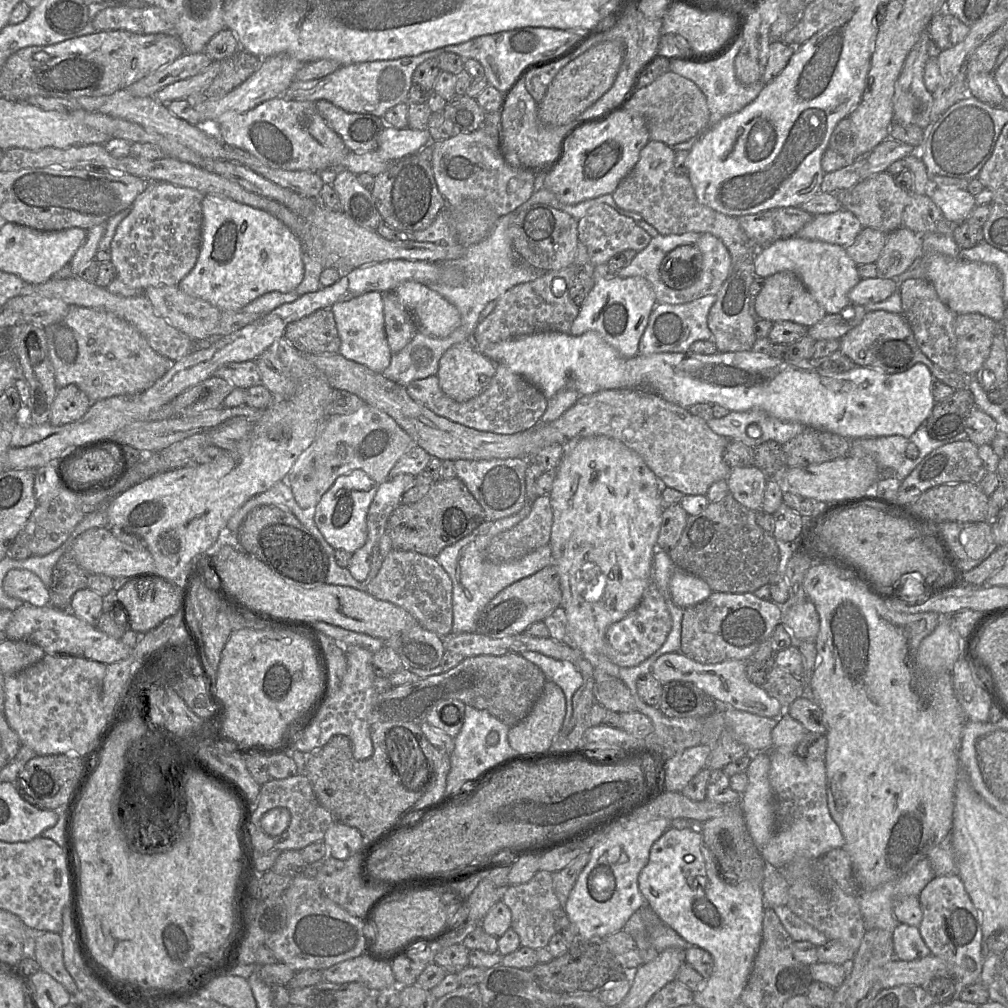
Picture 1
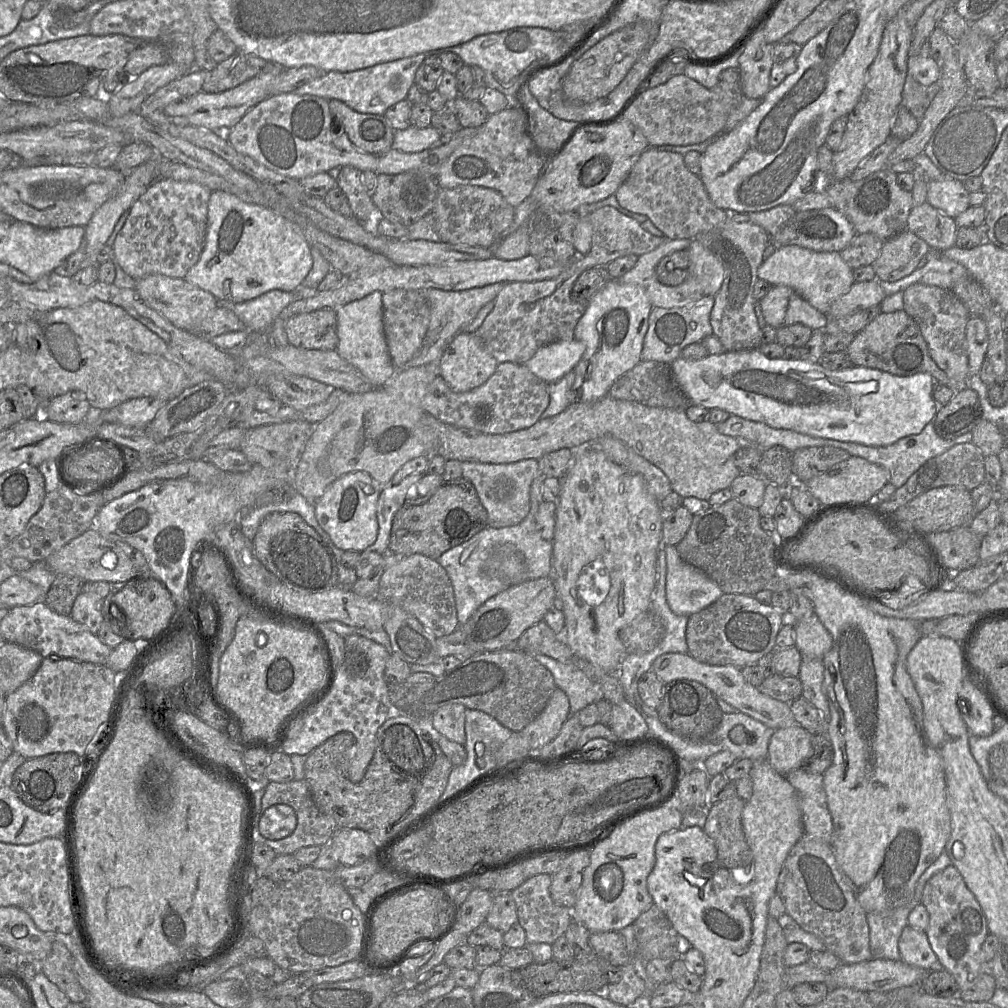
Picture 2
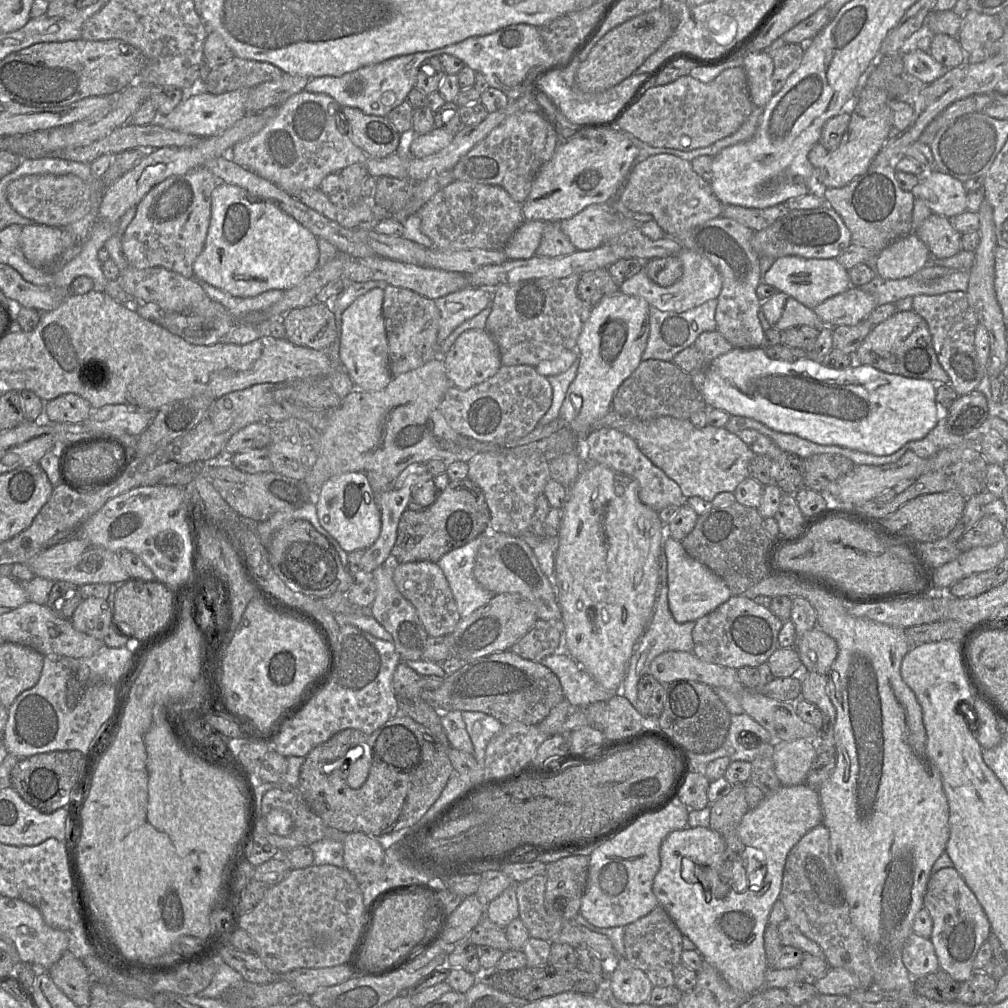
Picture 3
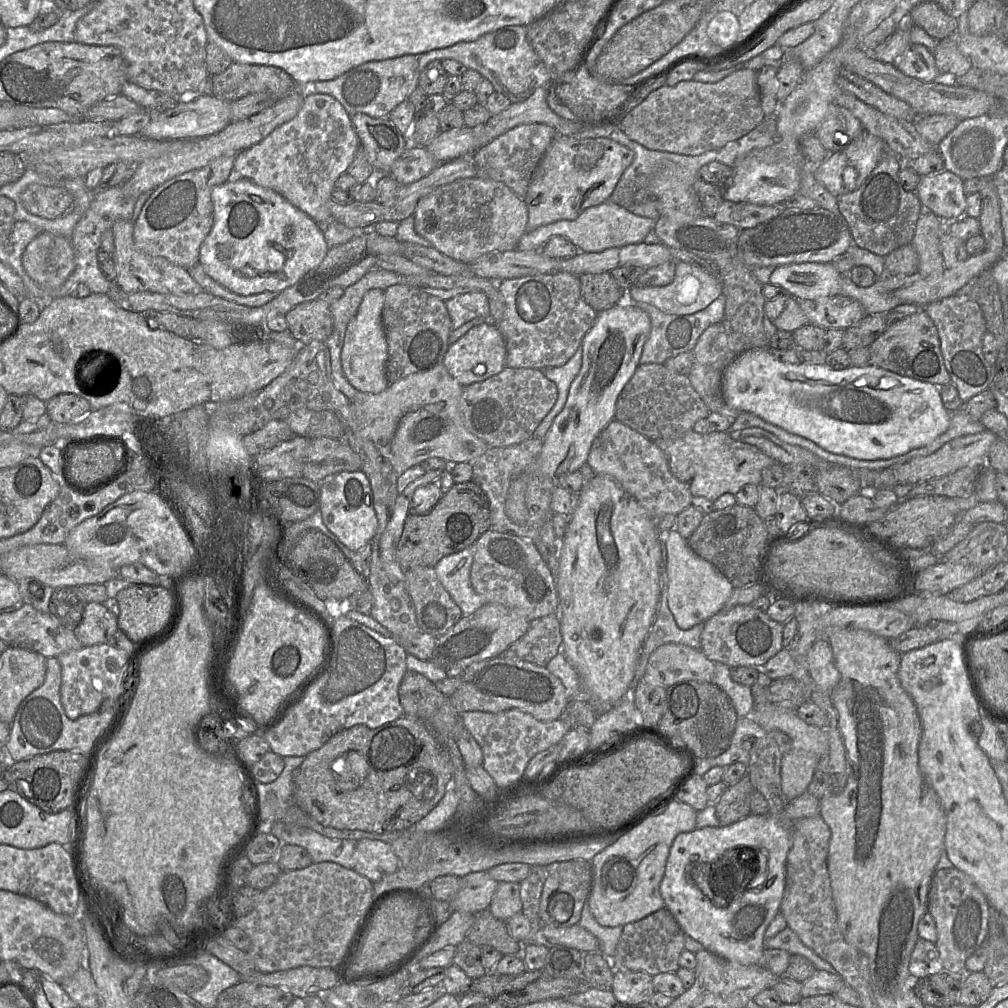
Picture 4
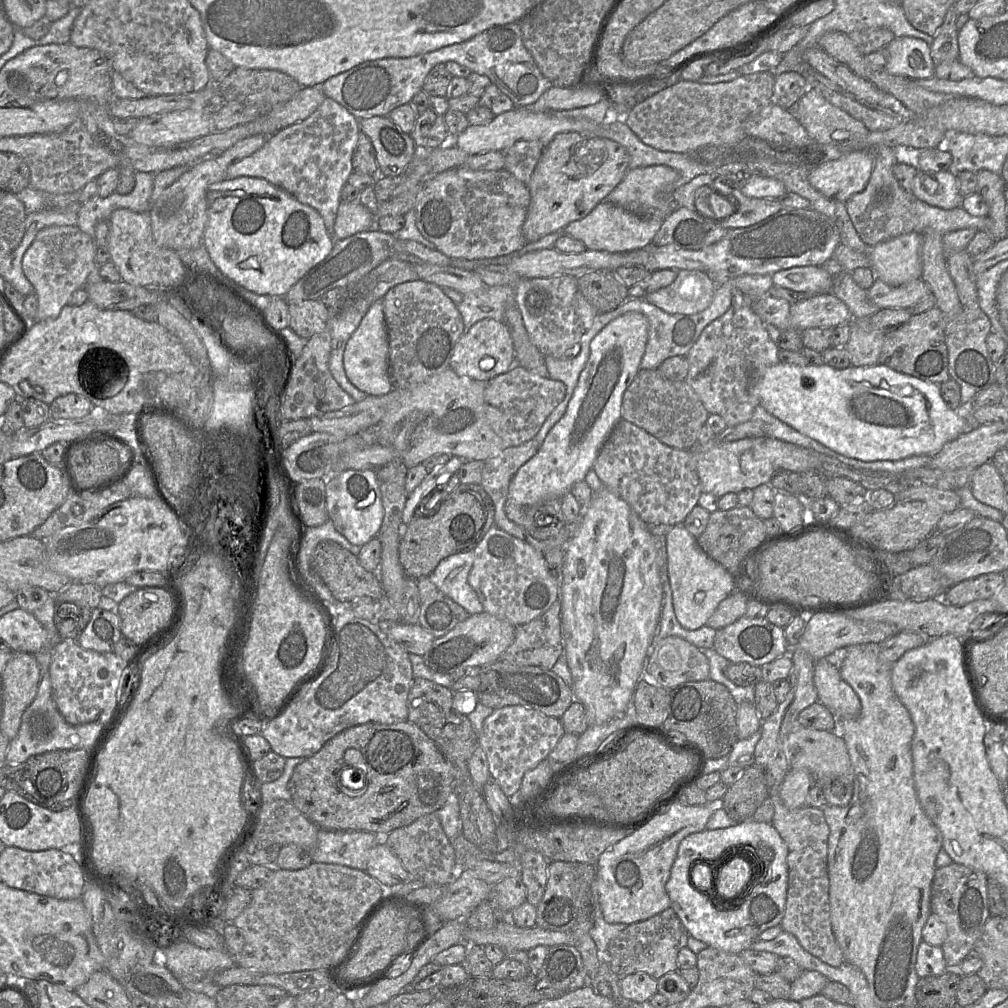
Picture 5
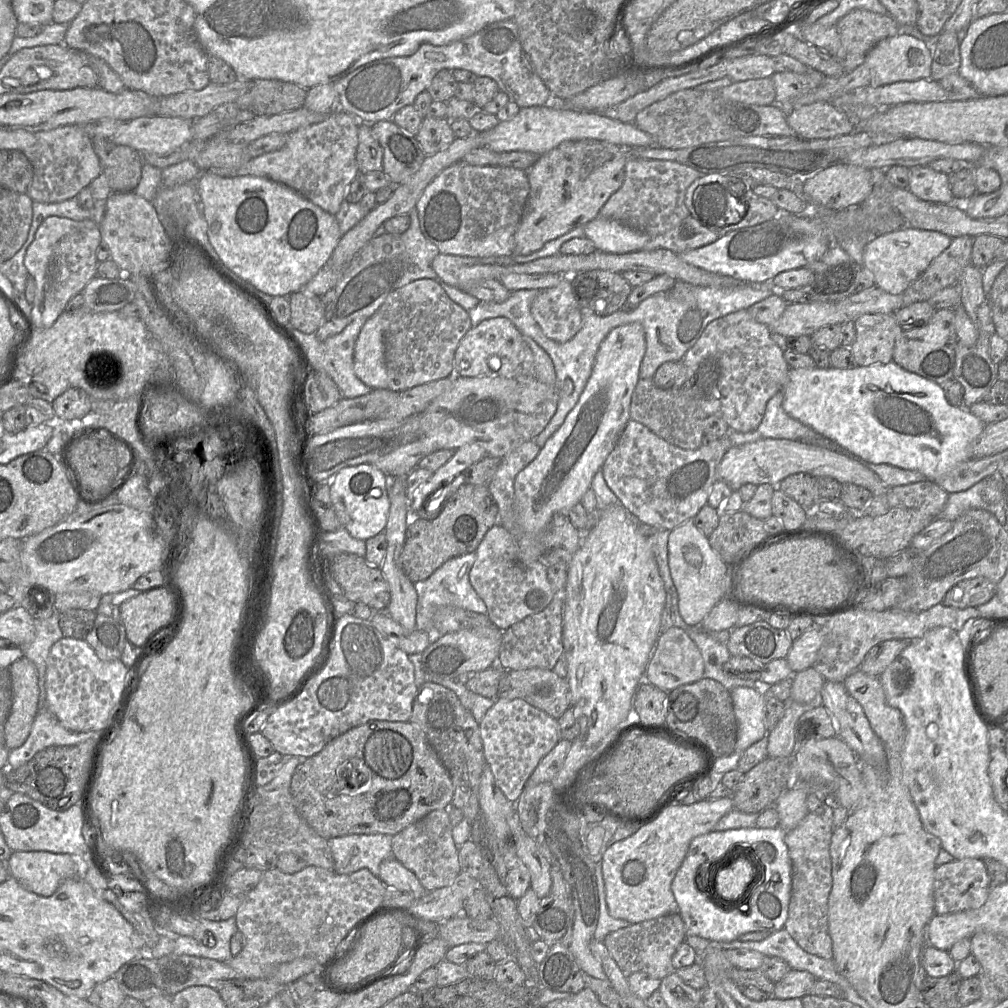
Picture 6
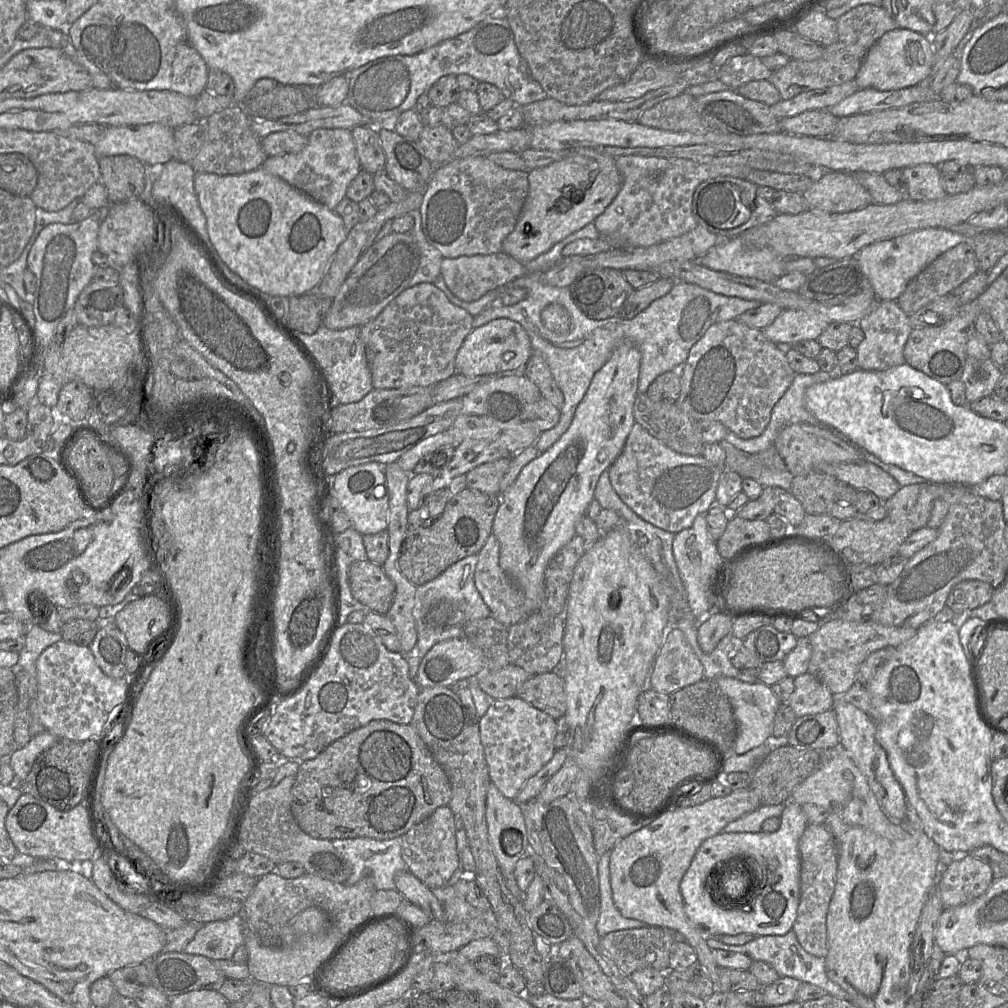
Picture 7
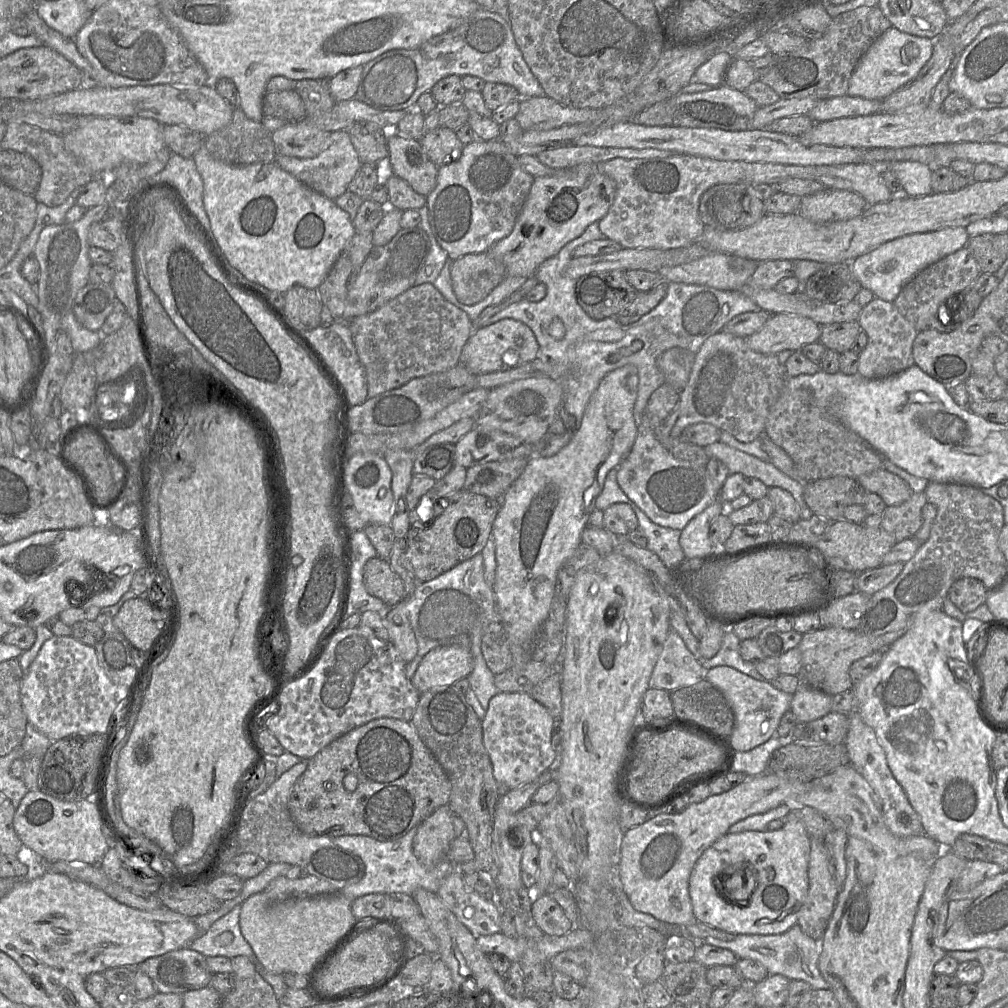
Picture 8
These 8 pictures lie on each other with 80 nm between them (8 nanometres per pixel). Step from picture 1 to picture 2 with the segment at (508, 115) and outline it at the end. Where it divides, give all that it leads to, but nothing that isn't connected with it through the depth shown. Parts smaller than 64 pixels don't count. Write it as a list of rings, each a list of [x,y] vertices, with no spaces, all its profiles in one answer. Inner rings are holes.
[[[527,82],[518,91],[516,103],[526,113],[527,132],[539,152],[558,148],[563,140],[577,128],[576,122],[556,118],[542,108],[530,93]]]

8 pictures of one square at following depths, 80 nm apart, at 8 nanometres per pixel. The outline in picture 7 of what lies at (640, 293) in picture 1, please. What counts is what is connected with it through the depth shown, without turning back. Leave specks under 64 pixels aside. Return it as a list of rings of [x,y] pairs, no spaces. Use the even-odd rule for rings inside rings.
[[[622,343],[616,347],[604,366],[594,374],[567,431],[550,448],[528,463],[507,490],[498,494],[500,505],[492,533],[500,545],[499,564],[522,594],[519,621],[542,607],[546,596],[546,570],[551,559],[576,535],[576,521],[586,514],[600,475],[608,470],[624,448],[635,424],[633,406],[638,394],[640,362],[641,353],[634,345]]]

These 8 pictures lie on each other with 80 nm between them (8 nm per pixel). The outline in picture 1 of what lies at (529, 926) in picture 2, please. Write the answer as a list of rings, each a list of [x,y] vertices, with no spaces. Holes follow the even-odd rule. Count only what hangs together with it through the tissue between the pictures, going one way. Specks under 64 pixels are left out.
[[[538,871],[526,883],[509,885],[502,892],[503,901],[511,911],[511,928],[519,935],[520,944],[532,949],[546,948],[551,937],[556,933],[554,912],[562,905],[554,891],[552,873]]]

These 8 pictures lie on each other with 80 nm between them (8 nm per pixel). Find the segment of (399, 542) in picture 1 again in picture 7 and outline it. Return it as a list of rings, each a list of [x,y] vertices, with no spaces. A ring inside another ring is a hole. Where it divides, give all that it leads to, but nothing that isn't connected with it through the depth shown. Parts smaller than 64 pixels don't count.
[[[466,487],[446,503],[440,516],[435,517],[427,510],[426,517],[422,514],[423,526],[411,526],[408,522],[398,559],[401,573],[418,587],[436,578],[455,562],[478,554],[492,533],[499,505],[499,495],[485,494]]]

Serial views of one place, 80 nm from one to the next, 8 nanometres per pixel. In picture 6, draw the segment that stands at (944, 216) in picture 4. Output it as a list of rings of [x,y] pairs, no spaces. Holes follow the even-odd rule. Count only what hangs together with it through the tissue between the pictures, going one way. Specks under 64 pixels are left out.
[[[929,166],[909,168],[908,190],[921,200],[938,204],[954,204],[956,201],[949,184],[949,176]]]

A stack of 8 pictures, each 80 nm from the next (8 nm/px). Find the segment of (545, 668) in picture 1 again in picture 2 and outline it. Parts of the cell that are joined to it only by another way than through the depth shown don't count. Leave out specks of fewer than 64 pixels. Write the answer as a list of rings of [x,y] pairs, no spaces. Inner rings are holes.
[[[542,654],[534,655],[534,658],[551,672],[556,686],[567,695],[570,704],[569,717],[588,705],[604,699],[600,687],[575,665]]]

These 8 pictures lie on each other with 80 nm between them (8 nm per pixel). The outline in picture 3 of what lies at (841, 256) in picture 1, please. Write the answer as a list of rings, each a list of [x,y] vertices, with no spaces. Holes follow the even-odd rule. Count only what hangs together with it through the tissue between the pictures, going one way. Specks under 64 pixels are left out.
[[[783,256],[775,259],[770,269],[762,276],[762,281],[811,309],[825,300],[845,292],[851,286],[848,270],[835,258],[808,259],[799,256]]]

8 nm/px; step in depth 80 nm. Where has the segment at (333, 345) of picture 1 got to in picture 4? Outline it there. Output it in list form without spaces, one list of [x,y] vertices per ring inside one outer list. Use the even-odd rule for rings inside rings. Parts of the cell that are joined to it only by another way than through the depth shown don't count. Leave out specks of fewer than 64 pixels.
[[[319,299],[297,305],[285,317],[287,329],[300,345],[325,342],[333,330],[331,307]]]

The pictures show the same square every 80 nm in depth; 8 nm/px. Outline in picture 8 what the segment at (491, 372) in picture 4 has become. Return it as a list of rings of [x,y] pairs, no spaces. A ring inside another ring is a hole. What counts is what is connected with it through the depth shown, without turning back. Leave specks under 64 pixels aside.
[[[502,319],[491,325],[475,330],[462,349],[459,364],[472,374],[508,371],[535,360],[539,354],[539,344],[533,331],[515,319]]]

